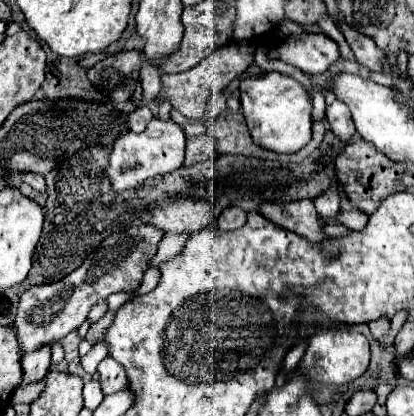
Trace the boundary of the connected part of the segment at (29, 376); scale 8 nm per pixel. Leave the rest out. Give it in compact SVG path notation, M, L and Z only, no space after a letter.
M43 346L31 354L25 354L21 358L21 366L23 366L23 380L21 380L21 386L25 384L33 384L33 382L39 382L49 366L51 366L51 352L49 352L49 346Z

